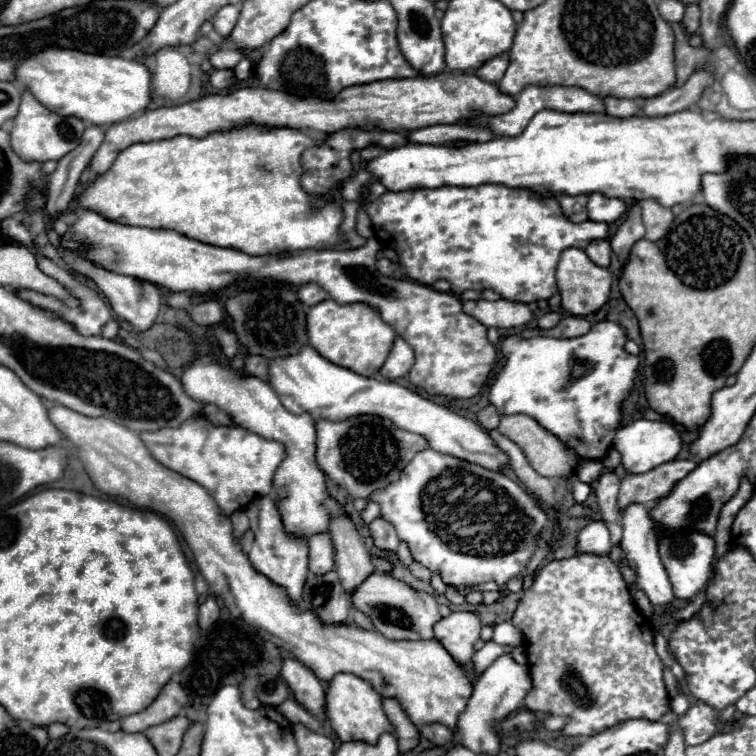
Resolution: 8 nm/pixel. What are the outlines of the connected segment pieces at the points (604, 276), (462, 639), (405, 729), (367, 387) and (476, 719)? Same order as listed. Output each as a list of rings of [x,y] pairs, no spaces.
[[[566,248],[560,254],[560,262],[556,268],[556,280],[558,280],[558,290],[562,296],[562,310],[570,316],[588,316],[596,310],[600,310],[610,294],[610,284],[612,276],[606,268],[596,266],[584,250],[580,248]]]
[[[452,612],[434,626],[434,638],[448,650],[448,654],[466,668],[474,654],[474,644],[480,638],[480,620],[472,612]]]
[[[384,698],[384,710],[386,710],[390,722],[396,728],[396,738],[398,738],[400,752],[412,750],[418,742],[418,728],[410,722],[406,712],[400,708],[400,704],[394,698]]]
[[[304,346],[296,356],[276,358],[270,364],[270,386],[280,396],[280,402],[292,414],[308,412],[314,420],[348,420],[352,416],[372,414],[378,418],[392,420],[398,428],[420,434],[428,440],[428,446],[436,452],[456,456],[460,460],[484,466],[488,470],[504,470],[510,466],[510,456],[492,440],[488,430],[478,422],[456,414],[454,410],[440,406],[418,392],[396,382],[376,380],[360,376],[348,368],[336,366],[322,358],[314,348]]]
[[[502,654],[474,684],[466,710],[458,716],[458,722],[452,730],[452,740],[474,752],[496,754],[501,749],[500,738],[494,732],[496,722],[504,720],[504,716],[512,714],[512,712],[520,710],[524,706],[524,698],[530,688],[532,688],[532,680],[530,680],[528,666],[516,664],[510,654]]]

